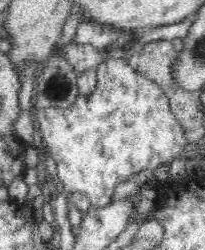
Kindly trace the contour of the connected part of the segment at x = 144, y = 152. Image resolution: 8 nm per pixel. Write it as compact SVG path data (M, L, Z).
M114 56L105 57L95 71L95 90L91 87L84 95L76 96L73 104L65 108L38 109L36 117L42 140L56 161L58 181L63 184L64 192L67 196L80 192L87 198L89 206L98 208L109 204L113 190L121 188L121 184L137 180L137 176L145 176L145 172L152 174L160 164L177 159L188 142L181 123L171 111L167 95L155 80L133 70L127 59Z

